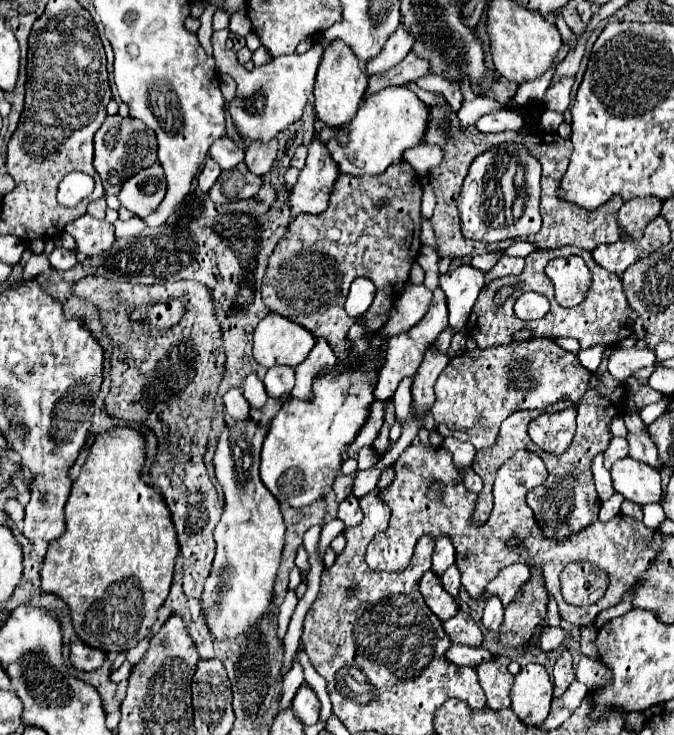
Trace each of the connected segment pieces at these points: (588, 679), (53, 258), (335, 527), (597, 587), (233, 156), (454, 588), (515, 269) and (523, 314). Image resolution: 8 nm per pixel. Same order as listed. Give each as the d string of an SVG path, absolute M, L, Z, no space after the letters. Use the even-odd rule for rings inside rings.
M583 655L576 668L576 679L585 684L588 692L593 692L610 684L612 672L600 661Z
M56 246L50 254L48 254L48 262L54 270L70 270L76 264L76 254L70 250L64 250L60 246Z
M330 520L326 526L322 526L322 534L320 534L320 546L318 546L318 558L324 558L324 552L328 550L330 542L342 532L342 522L340 520Z
M572 562L572 564L568 564L560 572L560 590L562 590L562 596L572 606L592 606L592 604L596 604L606 594L608 584L610 584L608 576L600 568L596 568L594 564L588 564L588 562ZM586 582L590 584L590 588L584 588Z
M220 138L212 144L210 156L218 162L218 166L222 170L228 170L228 168L234 168L236 164L240 164L244 160L244 150L238 148L230 138Z
M450 566L450 568L442 574L440 582L442 582L444 590L446 590L450 596L454 596L454 598L458 596L458 592L460 592L460 572L458 572L456 566Z
M504 256L502 258L502 264L494 264L492 270L486 274L486 282L484 286L492 280L492 278L502 278L502 276L518 276L524 268L524 260L522 258L510 258L510 256Z
M524 292L514 302L514 314L520 320L536 320L542 318L550 310L548 300L538 292Z

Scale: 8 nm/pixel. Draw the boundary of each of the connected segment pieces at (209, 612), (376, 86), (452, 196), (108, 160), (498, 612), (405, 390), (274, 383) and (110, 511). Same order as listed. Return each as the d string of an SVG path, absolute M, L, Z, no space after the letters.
M252 418L232 420L222 428L212 458L214 478L224 490L224 514L214 530L216 558L204 584L202 612L210 632L220 640L232 640L256 626L270 606L280 566L286 526L278 500L274 500L258 474L264 436L264 424L258 424Z
M410 52L396 68L392 68L392 70L380 74L380 76L372 76L366 96L370 96L372 92L382 90L386 86L402 86L406 82L418 80L418 78L428 76L428 74L430 74L430 62L416 56L414 52Z
M450 104L444 106L430 106L428 116L432 116L432 124L428 126L428 132L424 136L426 144L440 144L440 148L444 148L444 160L432 168L430 174L430 184L434 188L436 194L436 208L434 208L434 216L432 216L432 228L436 234L436 242L438 242L438 254L440 258L462 258L462 256L476 256L476 254L488 254L488 252L496 252L496 250L504 250L508 248L512 242L496 242L496 244L486 244L486 242L474 242L474 240L466 240L460 232L460 222L458 222L458 210L456 210L456 200L460 194L460 184L466 178L466 172L472 164L472 160L486 152L486 148L500 144L504 138L496 138L496 134L484 134L478 132L474 126L472 128L460 128L460 120L456 116L456 112L450 108Z
M106 116L104 124L94 136L94 168L102 178L106 194L118 194L122 184L132 178L136 172L152 166L156 158L156 134L140 120L122 118L122 116Z
M498 596L488 598L486 608L484 608L484 616L482 616L482 624L488 630L496 630L502 626L502 620L504 620L504 608L502 608L500 598Z
M404 378L400 384L398 384L398 390L394 392L392 400L394 400L394 406L396 406L396 416L400 418L400 422L404 422L410 414L410 404L412 404L412 394L410 394L410 388L412 388L412 378Z
M274 366L264 376L264 386L270 398L282 398L294 388L294 370L290 366Z
M114 428L112 434L104 434L104 436L96 438L96 442L90 448L88 460L82 466L80 478L72 484L72 492L70 492L70 498L66 502L66 530L58 540L54 540L48 546L48 554L44 558L44 566L42 566L42 574L40 574L42 576L42 590L48 592L48 594L56 594L58 598L62 598L68 604L72 626L74 626L74 632L78 634L78 638L84 644L88 644L90 648L108 652L110 656L134 648L140 640L144 640L150 634L150 628L152 628L152 624L156 622L156 616L158 616L158 608L164 604L164 600L170 592L172 574L174 574L174 558L178 554L178 536L176 536L176 530L174 530L174 524L172 524L170 510L166 508L162 498L148 484L144 484L140 480L142 464L144 464L144 438L142 438L140 432L130 430L130 428Z

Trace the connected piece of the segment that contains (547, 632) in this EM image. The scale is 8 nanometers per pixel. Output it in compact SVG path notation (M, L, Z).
M544 628L540 632L540 638L538 638L538 648L542 652L552 652L566 642L568 642L568 636L564 634L562 628Z

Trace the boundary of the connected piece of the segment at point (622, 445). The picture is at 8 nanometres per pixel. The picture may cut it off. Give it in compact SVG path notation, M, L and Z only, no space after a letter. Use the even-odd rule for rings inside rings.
M612 438L608 450L604 452L604 466L610 470L610 466L616 460L622 460L626 456L628 456L628 442L626 442L626 438Z

